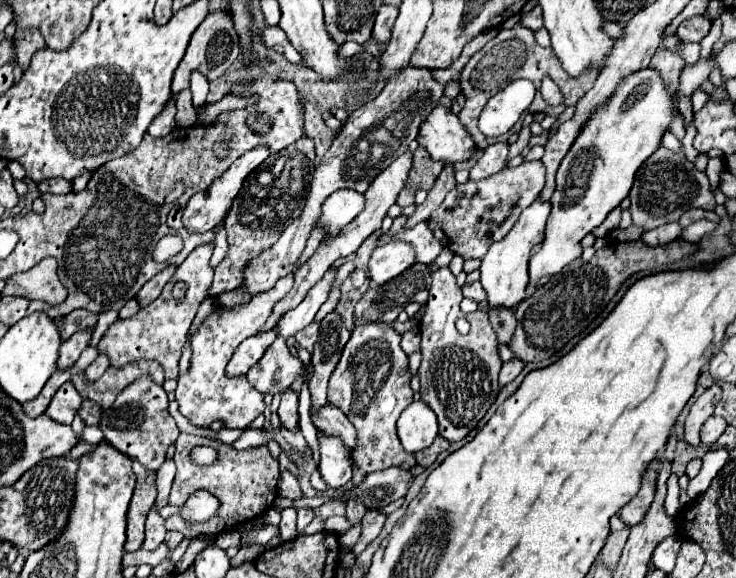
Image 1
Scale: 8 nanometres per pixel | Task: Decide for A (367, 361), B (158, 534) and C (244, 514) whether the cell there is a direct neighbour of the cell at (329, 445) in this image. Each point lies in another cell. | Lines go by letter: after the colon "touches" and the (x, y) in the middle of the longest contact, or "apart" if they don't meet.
A: touches (352, 457)
B: apart
C: apart

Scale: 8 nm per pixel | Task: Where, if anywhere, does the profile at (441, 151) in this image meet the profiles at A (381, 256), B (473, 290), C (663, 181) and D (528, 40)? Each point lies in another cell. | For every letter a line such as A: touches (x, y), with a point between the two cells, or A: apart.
A: apart
B: apart
C: apart
D: touches (467, 131)

